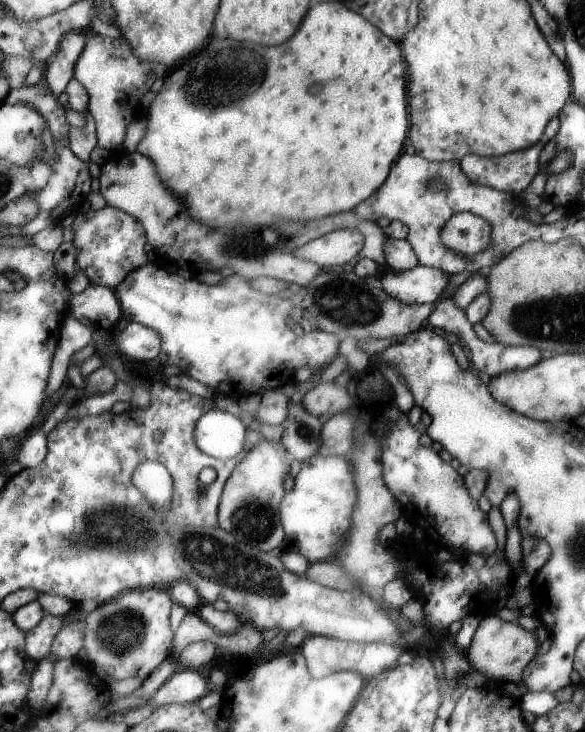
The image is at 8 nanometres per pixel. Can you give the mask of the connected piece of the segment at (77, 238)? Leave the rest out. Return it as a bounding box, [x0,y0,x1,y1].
[54,205,149,288]

